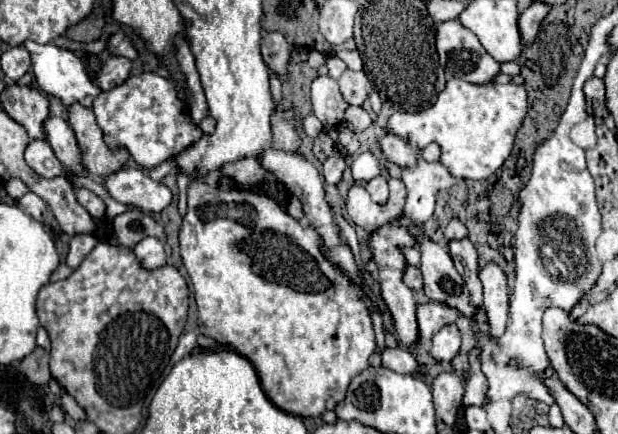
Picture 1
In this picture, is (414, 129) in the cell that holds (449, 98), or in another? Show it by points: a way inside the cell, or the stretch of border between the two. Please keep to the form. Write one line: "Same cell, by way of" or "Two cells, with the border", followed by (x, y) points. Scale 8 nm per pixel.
Same cell, by way of (414, 127)

